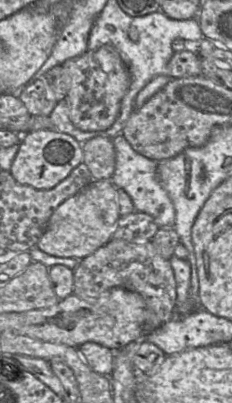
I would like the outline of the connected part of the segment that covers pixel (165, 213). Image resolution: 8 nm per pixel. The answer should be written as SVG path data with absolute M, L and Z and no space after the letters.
M121 133L115 135L112 141L116 152L116 164L110 180L114 186L125 190L131 197L135 210L151 215L159 228L173 227L175 208L168 193L158 181L158 162L135 151Z

